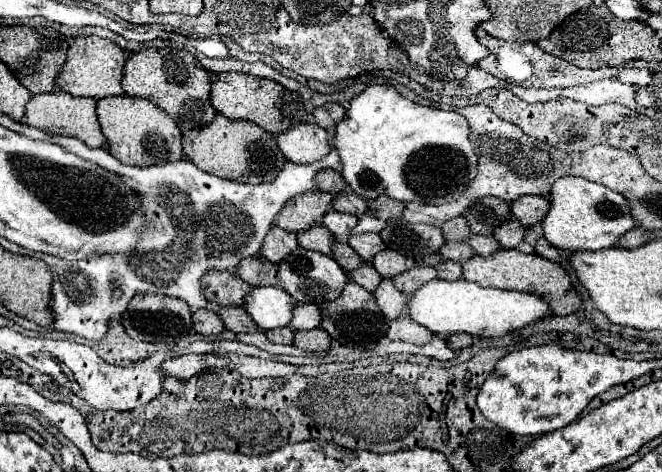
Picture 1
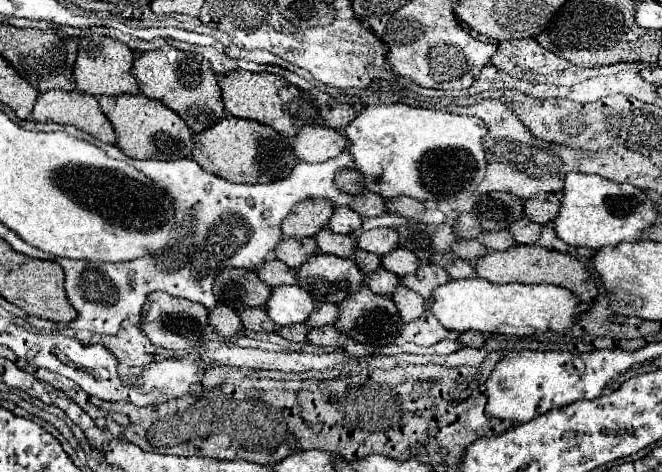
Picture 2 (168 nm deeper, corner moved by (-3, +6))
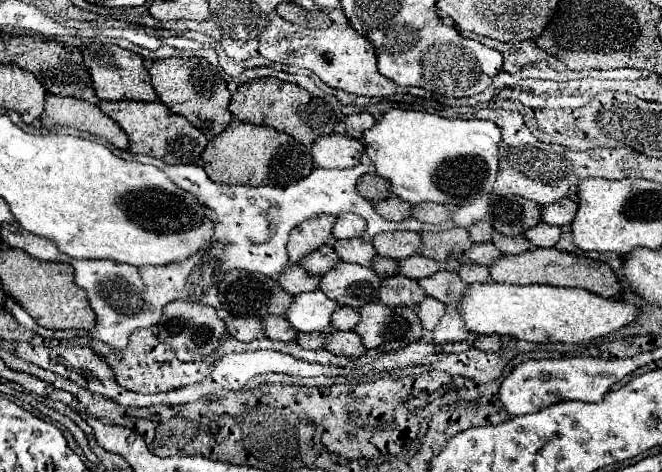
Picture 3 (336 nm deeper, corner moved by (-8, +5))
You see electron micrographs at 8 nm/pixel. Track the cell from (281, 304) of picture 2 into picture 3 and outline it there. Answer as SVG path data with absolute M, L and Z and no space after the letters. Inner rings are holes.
M323 291L301 293L287 309L287 321L301 333L327 331L335 309L337 303L331 301Z

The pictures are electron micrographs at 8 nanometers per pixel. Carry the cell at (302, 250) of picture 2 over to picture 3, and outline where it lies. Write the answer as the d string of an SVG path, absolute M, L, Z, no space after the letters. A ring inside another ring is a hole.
M323 245L323 247L315 249L315 253L307 255L299 265L301 265L303 269L307 269L309 273L321 277L321 275L325 275L329 269L333 269L337 263L339 263L339 255L335 253L335 249Z

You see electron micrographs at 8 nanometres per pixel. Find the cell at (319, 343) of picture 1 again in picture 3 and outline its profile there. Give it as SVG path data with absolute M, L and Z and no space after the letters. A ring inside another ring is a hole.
M331 331L327 335L325 349L343 357L361 357L365 353L365 347L355 331Z

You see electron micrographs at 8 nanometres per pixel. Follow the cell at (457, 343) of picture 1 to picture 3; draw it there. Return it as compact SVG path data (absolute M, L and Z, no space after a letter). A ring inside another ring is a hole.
M479 335L477 341L473 343L477 349L483 349L483 351L499 351L501 349L501 337L499 335Z

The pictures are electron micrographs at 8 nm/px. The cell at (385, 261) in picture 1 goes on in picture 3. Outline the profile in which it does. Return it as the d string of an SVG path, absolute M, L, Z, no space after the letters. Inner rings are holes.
M413 255L413 257L399 261L399 273L409 279L423 279L437 271L439 271L439 263L423 257L423 255Z

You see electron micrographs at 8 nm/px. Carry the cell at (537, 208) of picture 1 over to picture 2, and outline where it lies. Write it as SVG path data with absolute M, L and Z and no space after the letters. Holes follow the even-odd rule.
M542 192L530 200L524 200L524 214L536 224L546 224L556 218L560 210L560 200L556 194Z

